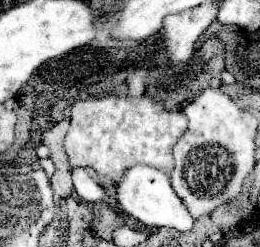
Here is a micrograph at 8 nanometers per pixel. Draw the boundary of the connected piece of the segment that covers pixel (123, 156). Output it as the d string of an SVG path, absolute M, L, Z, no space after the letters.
M143 93L141 97L91 97L73 105L71 127L65 137L65 151L67 155L81 155L81 167L91 167L99 177L113 183L119 183L119 177L123 177L123 173L137 163L163 169L163 173L171 175L171 169L175 165L171 149L183 131L187 131L187 115L183 111L167 111L165 105L149 93Z

